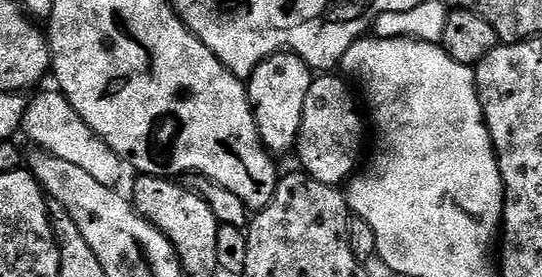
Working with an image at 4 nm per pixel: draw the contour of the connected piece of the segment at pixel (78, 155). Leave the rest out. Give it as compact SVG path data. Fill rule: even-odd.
M38 91L38 96L29 104L31 111L41 112L40 147L55 158L63 158L63 162L72 162L81 167L86 174L91 174L91 178L95 178L95 182L103 182L103 186L116 189L121 180L121 168L123 169L121 157L111 150L111 146L107 146L107 142L94 134L91 126L87 126L87 122L79 118L79 114L75 114L71 102L67 102L67 98L60 91L52 91Z

